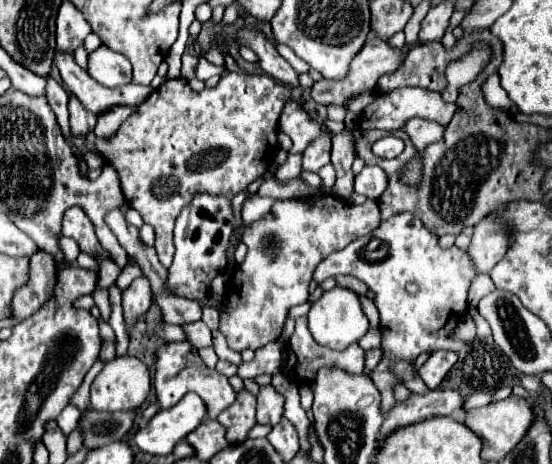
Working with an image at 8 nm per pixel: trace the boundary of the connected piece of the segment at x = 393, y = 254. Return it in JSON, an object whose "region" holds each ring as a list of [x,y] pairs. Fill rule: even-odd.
{"region":[[[402,212],[384,220],[372,234],[354,240],[350,246],[322,260],[314,270],[314,282],[322,284],[328,276],[338,274],[352,274],[374,292],[374,304],[380,312],[382,360],[370,372],[370,378],[382,396],[380,410],[382,416],[386,416],[386,410],[396,404],[394,386],[402,384],[392,372],[392,364],[400,360],[414,362],[424,352],[458,352],[466,346],[466,342],[456,340],[454,334],[460,318],[468,310],[468,288],[478,270],[470,266],[466,250],[456,246],[440,248],[438,236],[426,230],[416,214]]]}

